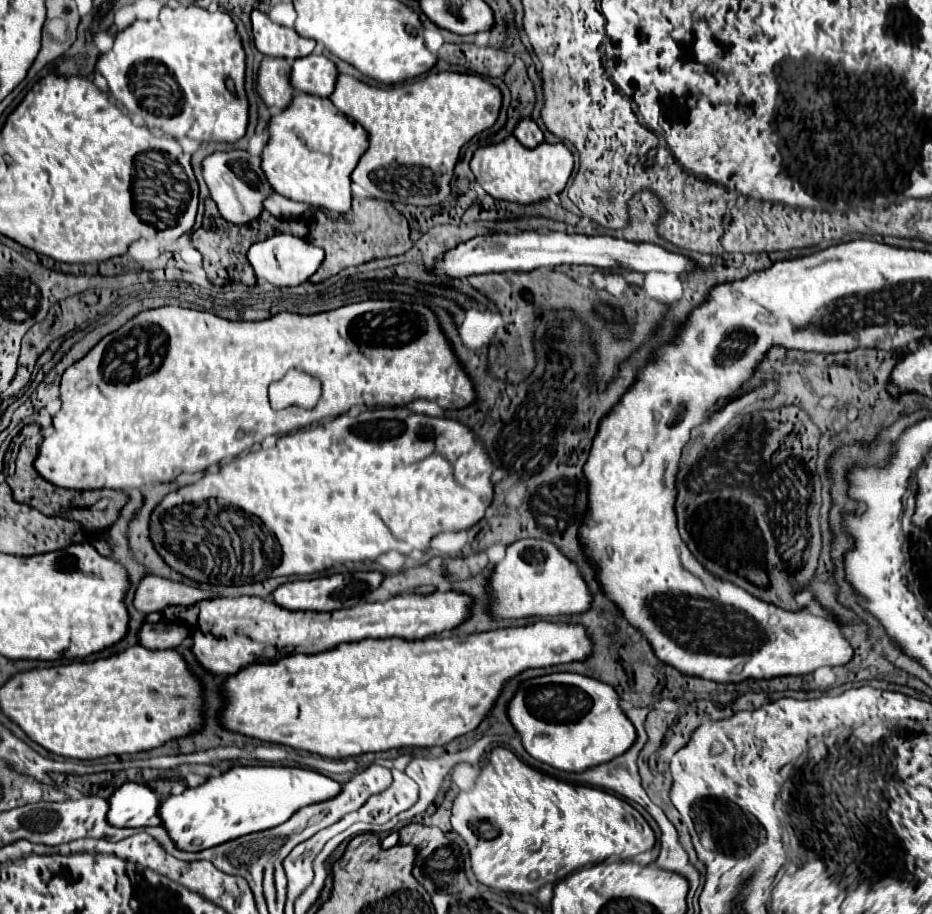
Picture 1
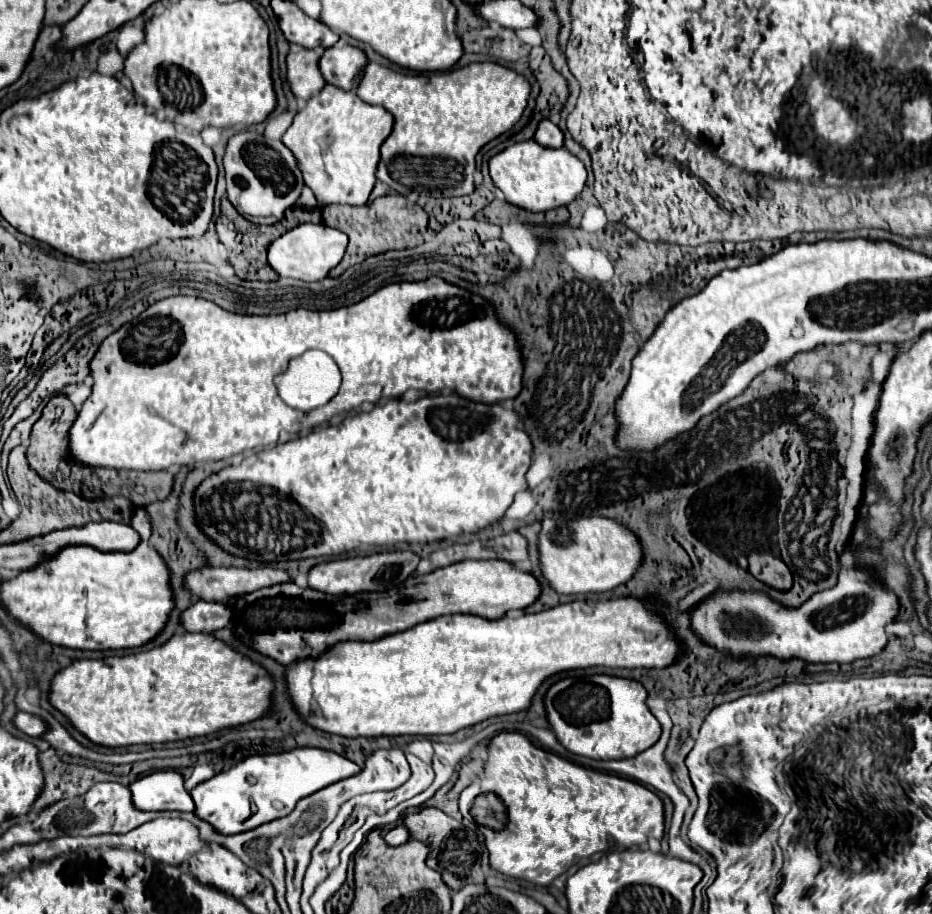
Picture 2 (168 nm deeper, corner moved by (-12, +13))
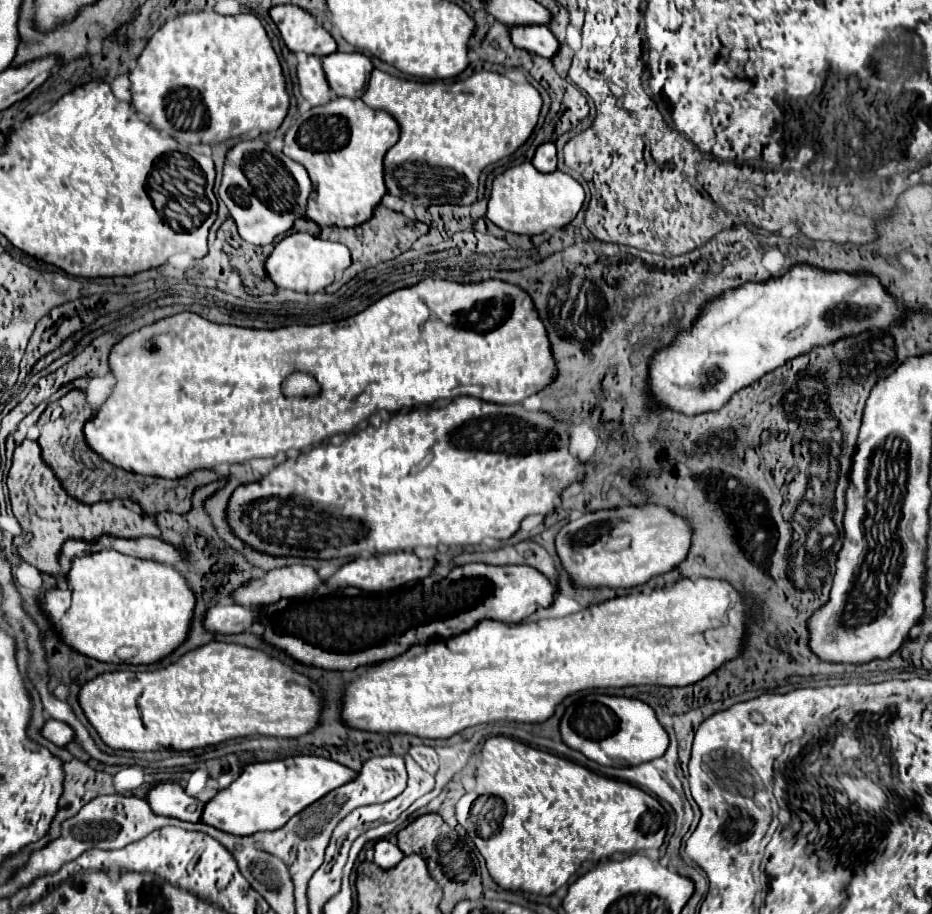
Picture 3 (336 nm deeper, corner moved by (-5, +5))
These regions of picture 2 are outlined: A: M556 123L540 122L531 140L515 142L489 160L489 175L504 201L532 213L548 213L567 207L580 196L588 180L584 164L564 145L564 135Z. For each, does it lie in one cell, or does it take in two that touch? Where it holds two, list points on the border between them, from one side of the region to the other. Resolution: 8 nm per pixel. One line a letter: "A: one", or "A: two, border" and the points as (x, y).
A: two, border (532, 139), (544, 147), (562, 147)

